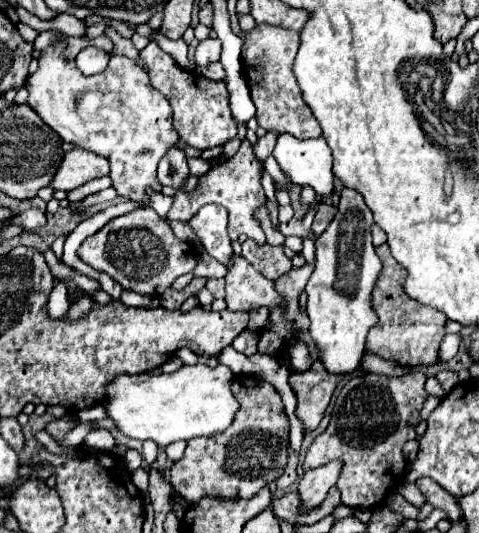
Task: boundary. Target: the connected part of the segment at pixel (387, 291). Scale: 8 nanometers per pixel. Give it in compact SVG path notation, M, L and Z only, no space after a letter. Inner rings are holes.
M387 244L377 246L375 252L383 262L383 276L379 276L379 284L375 286L375 292L373 292L373 304L375 304L377 316L379 316L379 324L369 332L365 352L377 354L383 360L397 362L401 366L415 366L415 364L433 366L433 364L437 364L439 362L439 346L445 336L447 316L443 316L443 312L437 312L431 306L421 304L419 300L407 296L407 292L403 288L405 270L391 256Z

